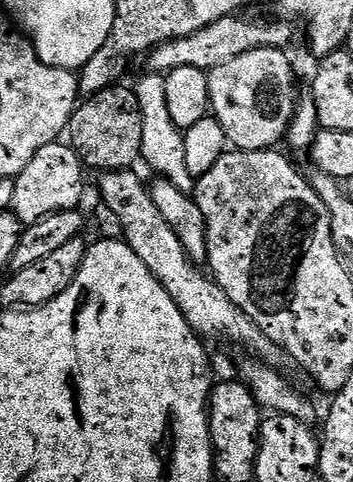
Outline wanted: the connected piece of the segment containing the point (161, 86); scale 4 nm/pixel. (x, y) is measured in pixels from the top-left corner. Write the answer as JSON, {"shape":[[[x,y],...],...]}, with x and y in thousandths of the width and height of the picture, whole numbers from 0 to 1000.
{"shape":[[[416,149],[416,156],[377,178],[399,216],[399,328],[442,353],[436,359],[448,367],[501,382],[501,390],[541,398],[550,396],[555,371],[547,361],[541,369],[541,336],[530,330],[535,305],[521,272],[479,241],[476,214],[467,210],[467,174],[459,151]]]}

